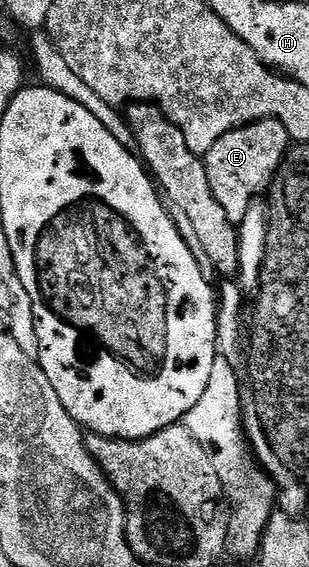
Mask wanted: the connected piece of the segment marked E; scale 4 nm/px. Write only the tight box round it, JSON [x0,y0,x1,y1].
[202,118,290,226]

